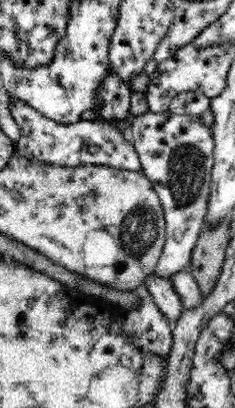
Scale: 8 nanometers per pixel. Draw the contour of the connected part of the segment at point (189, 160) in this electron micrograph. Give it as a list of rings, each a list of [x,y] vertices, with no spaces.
[[[139,114],[131,120],[129,138],[141,160],[141,172],[151,180],[153,190],[159,194],[165,220],[167,244],[159,258],[159,278],[169,278],[191,266],[191,254],[203,232],[205,214],[211,196],[211,172],[215,166],[215,136],[201,116],[187,114]]]

